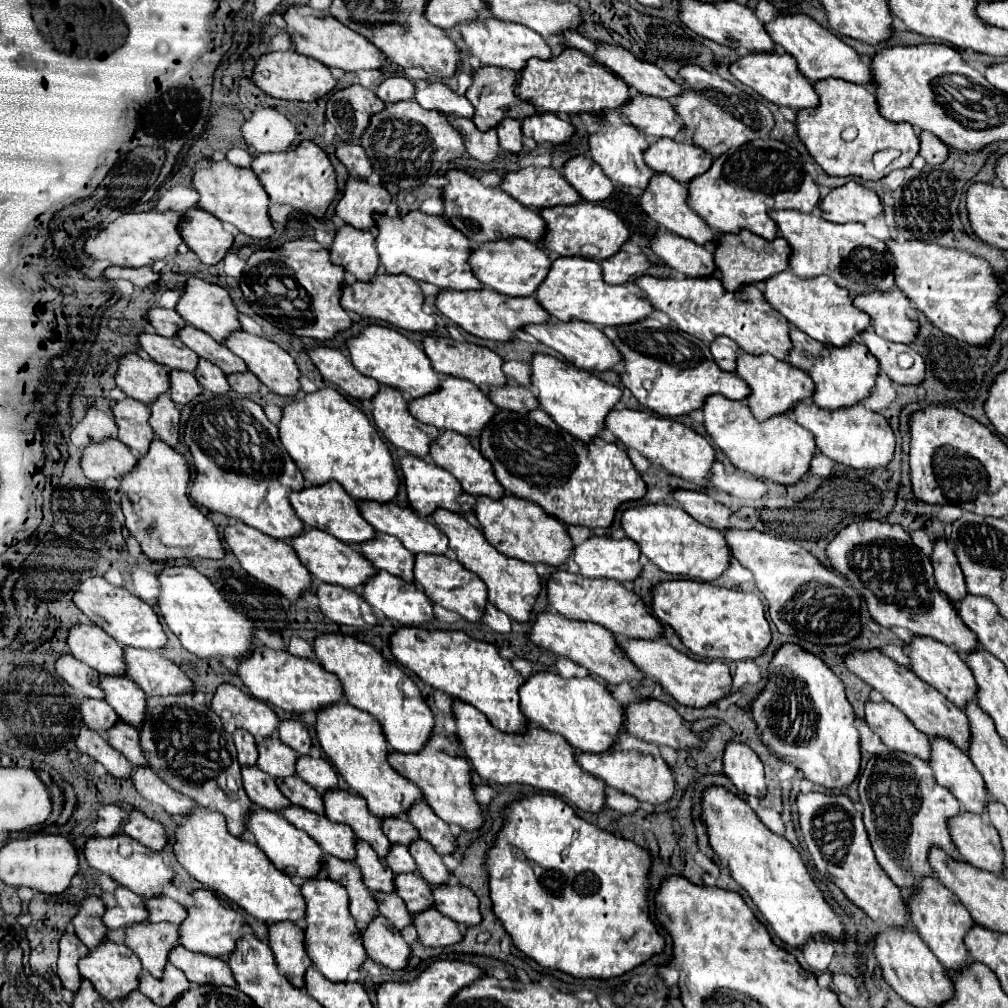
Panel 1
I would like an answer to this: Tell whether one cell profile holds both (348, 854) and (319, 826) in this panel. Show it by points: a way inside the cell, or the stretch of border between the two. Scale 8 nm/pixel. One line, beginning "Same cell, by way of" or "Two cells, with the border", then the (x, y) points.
Same cell, by way of (342, 854)

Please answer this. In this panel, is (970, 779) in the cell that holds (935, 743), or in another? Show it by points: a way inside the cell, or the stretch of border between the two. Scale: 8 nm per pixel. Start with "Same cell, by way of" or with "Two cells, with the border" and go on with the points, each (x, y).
Same cell, by way of (965, 778)

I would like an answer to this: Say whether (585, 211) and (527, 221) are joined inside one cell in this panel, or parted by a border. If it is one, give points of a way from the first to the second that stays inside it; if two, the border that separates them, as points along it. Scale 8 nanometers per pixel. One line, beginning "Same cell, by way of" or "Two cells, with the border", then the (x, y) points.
Two cells, with the border (537, 210), (538, 215), (540, 215), (542, 217), (542, 220), (544, 220), (544, 222), (546, 223), (546, 233), (544, 234), (544, 237), (537, 243)

